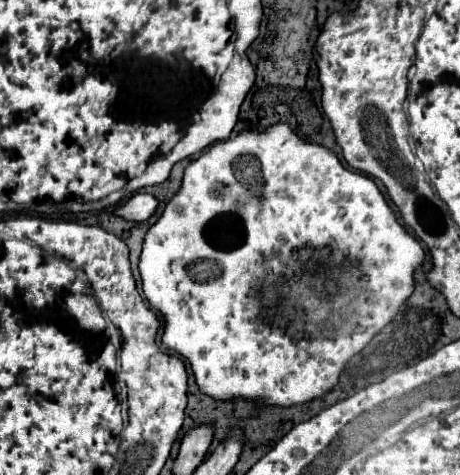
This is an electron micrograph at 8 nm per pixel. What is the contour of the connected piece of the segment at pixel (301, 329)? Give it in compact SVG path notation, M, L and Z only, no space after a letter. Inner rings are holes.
M278 123L264 131L260 129L244 131L234 139L216 143L186 167L182 189L172 197L162 217L148 229L144 237L144 249L140 255L140 275L142 275L144 297L150 301L154 309L158 309L164 315L166 321L166 329L162 337L164 345L170 351L176 351L190 361L196 383L202 389L202 393L208 393L214 399L238 399L238 397L262 399L268 405L290 407L320 397L336 385L338 375L344 369L344 363L360 353L374 335L380 332L386 323L390 323L390 319L396 315L400 305L408 299L408 295L412 295L414 291L412 275L414 269L422 265L422 261L424 261L422 245L410 233L406 233L406 229L396 221L394 211L388 207L380 189L370 177L366 177L360 171L346 168L326 147L320 147L316 143L306 143L286 123ZM284 269L286 269L286 280L291 280L296 275L300 278L300 281L294 279L292 283L288 283L290 286L286 286L286 299L282 299L276 293L276 287L284 277ZM262 287L264 289L268 287L270 293L274 293L278 299L262 301L260 299ZM266 307L268 307L268 315L266 319L262 319ZM276 309L286 311L286 319L276 317Z

